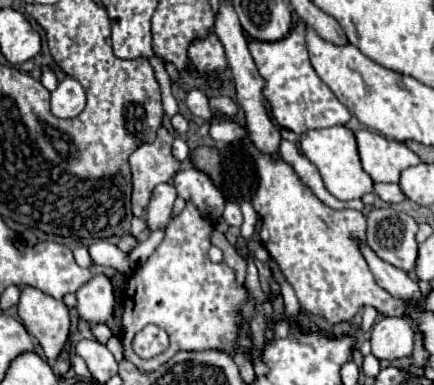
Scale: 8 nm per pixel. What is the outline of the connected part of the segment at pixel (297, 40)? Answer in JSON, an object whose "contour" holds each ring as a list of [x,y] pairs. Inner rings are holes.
{"contour":[[[299,21],[291,32],[277,40],[277,42],[261,42],[251,40],[249,52],[255,60],[255,66],[265,80],[263,98],[271,106],[271,118],[285,130],[291,130],[295,134],[305,134],[313,128],[329,128],[347,124],[351,114],[349,110],[337,100],[329,90],[329,86],[317,76],[313,70],[309,56],[307,56],[307,44],[305,40],[306,24]]]}

